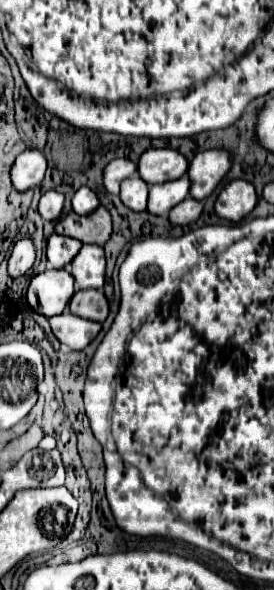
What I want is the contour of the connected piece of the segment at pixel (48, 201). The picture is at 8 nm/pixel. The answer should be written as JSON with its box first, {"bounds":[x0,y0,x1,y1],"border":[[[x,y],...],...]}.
{"bounds":[38,189,64,221],"border":[[[50,189],[50,191],[46,191],[46,193],[40,197],[38,211],[40,211],[40,215],[42,215],[46,221],[54,221],[54,219],[60,217],[62,207],[64,207],[64,195]]]}

